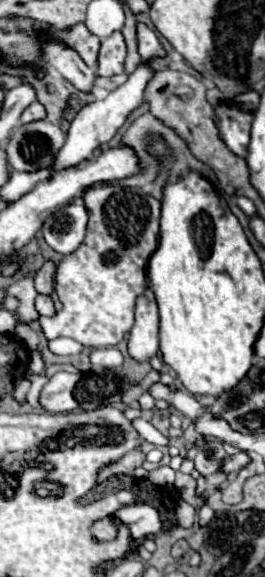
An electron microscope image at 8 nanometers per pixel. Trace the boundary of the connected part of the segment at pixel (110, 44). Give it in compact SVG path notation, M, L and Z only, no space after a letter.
M117 31L111 37L101 41L99 59L97 59L97 75L99 77L113 77L123 73L123 61L125 61L125 41L123 35Z

